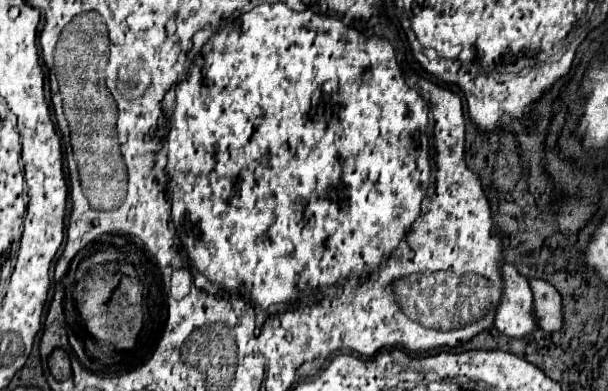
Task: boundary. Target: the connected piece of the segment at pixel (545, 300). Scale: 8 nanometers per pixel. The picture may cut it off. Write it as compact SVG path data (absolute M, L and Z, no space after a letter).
M528 279L534 301L532 301L532 315L540 329L546 333L558 331L562 323L562 297L560 293L548 283L540 279Z

